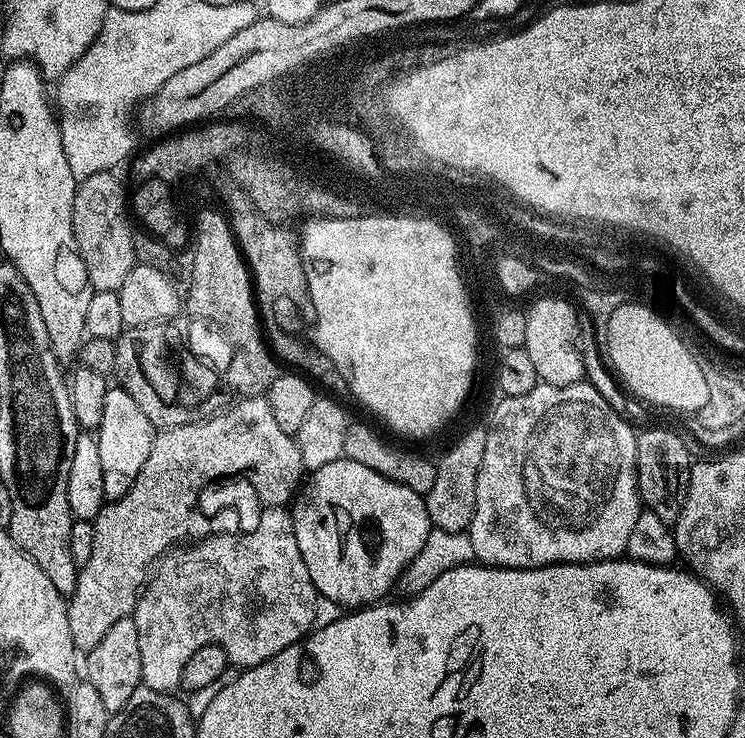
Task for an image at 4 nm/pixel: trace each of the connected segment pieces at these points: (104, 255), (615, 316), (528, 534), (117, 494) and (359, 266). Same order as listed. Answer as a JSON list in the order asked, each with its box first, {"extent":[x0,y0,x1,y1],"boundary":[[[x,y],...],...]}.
[{"extent":[72,171,138,293],"boundary":[[[115,171],[92,174],[77,183],[74,194],[72,233],[76,249],[92,283],[93,293],[119,293],[122,282],[126,282],[126,274],[130,274],[130,270],[138,262],[134,254],[134,224],[130,219],[130,196],[127,191],[124,193],[116,175]]]},{"extent":[605,304,709,414],"boundary":[[[624,304],[610,314],[609,324],[605,328],[608,343],[606,359],[616,367],[617,374],[634,395],[660,408],[696,414],[706,406],[709,373],[704,373],[703,366],[684,345],[683,338],[645,304]]]},{"extent":[467,382,642,568],"boundary":[[[589,382],[574,386],[550,386],[537,383],[530,394],[505,396],[492,412],[492,428],[487,429],[486,450],[478,470],[478,486],[474,502],[474,518],[467,533],[474,546],[476,560],[493,568],[545,568],[551,564],[594,564],[597,561],[620,558],[628,551],[630,530],[638,522],[642,511],[640,491],[636,489],[636,438],[637,433],[608,405],[608,400]]]},{"extent":[95,386,158,502],"boundary":[[[119,386],[109,387],[106,394],[106,406],[102,406],[102,422],[95,437],[98,442],[98,454],[102,457],[102,490],[105,501],[111,502],[122,498],[130,486],[134,486],[134,478],[138,478],[138,470],[146,458],[150,458],[150,446],[156,441],[158,430],[142,414],[142,409],[126,390]]]},{"extent":[302,216,476,436],"boundary":[[[358,216],[347,217],[344,220],[332,220],[332,219],[315,219],[312,225],[309,226],[305,232],[302,232],[302,253],[304,259],[304,268],[306,278],[308,279],[308,289],[310,290],[310,298],[312,299],[312,315],[314,317],[314,337],[315,343],[318,345],[320,352],[326,354],[330,358],[335,375],[338,377],[344,376],[344,380],[348,383],[350,391],[356,395],[356,400],[360,404],[368,404],[368,408],[377,416],[378,419],[384,420],[388,416],[386,409],[380,405],[380,400],[392,400],[392,404],[397,408],[400,413],[396,416],[396,421],[393,422],[392,428],[396,432],[401,432],[404,436],[432,436],[439,430],[443,424],[448,424],[456,415],[460,412],[460,407],[468,400],[468,395],[472,392],[472,375],[476,372],[476,320],[472,317],[474,314],[473,306],[465,306],[464,294],[466,292],[460,292],[460,280],[456,280],[456,268],[452,268],[452,244],[448,240],[448,236],[444,236],[444,232],[440,232],[440,228],[436,228],[436,224],[427,224],[426,221],[420,220],[418,217],[413,217],[408,221],[406,217],[400,216]]]}]

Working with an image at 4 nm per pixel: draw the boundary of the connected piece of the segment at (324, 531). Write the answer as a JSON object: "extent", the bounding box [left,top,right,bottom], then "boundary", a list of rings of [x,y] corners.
{"extent":[290,458,433,610],"boundary":[[[343,458],[315,469],[303,481],[290,511],[302,562],[306,562],[306,570],[310,570],[310,582],[314,582],[319,595],[330,598],[330,602],[344,610],[359,610],[383,601],[387,597],[384,595],[397,587],[405,566],[422,550],[422,542],[426,542],[433,529],[425,497],[410,490],[410,486],[382,478],[382,474],[370,470],[370,466]]]}

